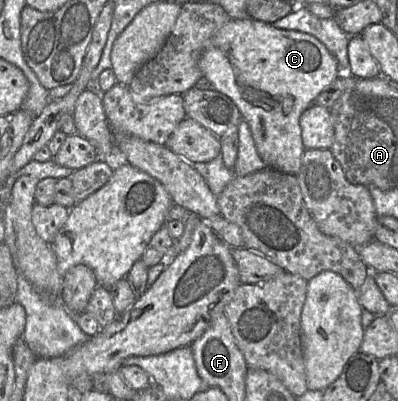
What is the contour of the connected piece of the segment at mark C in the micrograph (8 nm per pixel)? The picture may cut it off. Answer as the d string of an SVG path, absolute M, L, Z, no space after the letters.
M252 18L230 19L209 41L208 46L200 56L199 68L202 77L212 84L213 89L229 97L238 107L242 120L246 121L250 127L258 154L267 167L296 176L301 168L302 156L305 151L301 137L300 117L315 102L317 96L339 77L338 62L325 45L309 34L295 30L280 30L272 24Z

